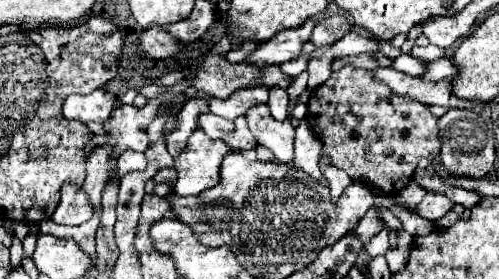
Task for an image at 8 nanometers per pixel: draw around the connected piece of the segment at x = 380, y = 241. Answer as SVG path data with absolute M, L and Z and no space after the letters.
M380 231L376 237L372 237L372 241L366 245L366 251L370 257L378 257L384 255L388 249L388 231Z

